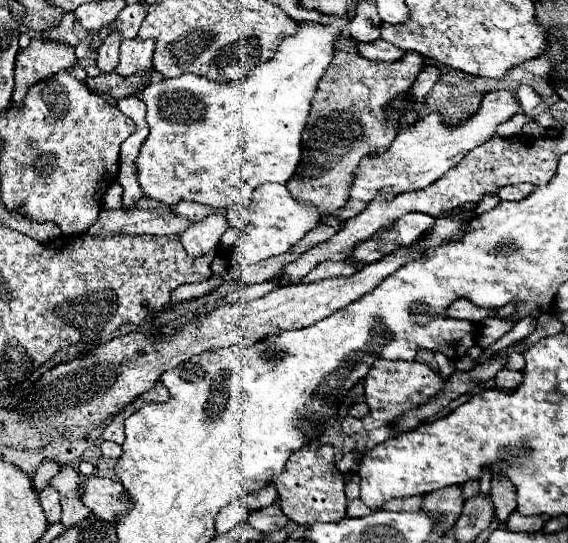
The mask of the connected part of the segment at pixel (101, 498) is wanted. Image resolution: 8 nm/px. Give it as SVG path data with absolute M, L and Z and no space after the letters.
M89 477L83 481L81 501L97 519L111 523L131 509L123 485L119 481L101 477Z

